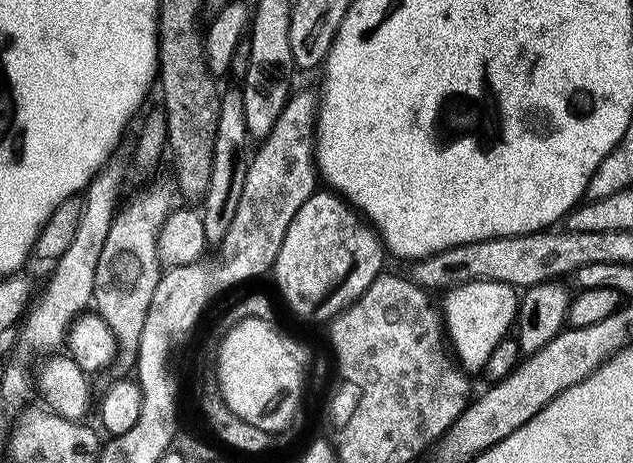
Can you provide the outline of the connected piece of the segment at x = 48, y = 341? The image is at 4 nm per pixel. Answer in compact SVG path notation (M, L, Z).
M117 153L110 157L84 190L83 219L79 219L75 239L71 242L71 247L67 247L67 251L63 251L63 255L52 266L53 275L45 291L41 298L36 298L35 304L28 310L20 326L21 337L33 353L56 354L66 344L73 322L93 305L95 267L99 267L99 251L103 251L107 231L111 231L113 216L119 207L119 193L127 173L127 165L129 169L128 158L126 161L122 155Z

